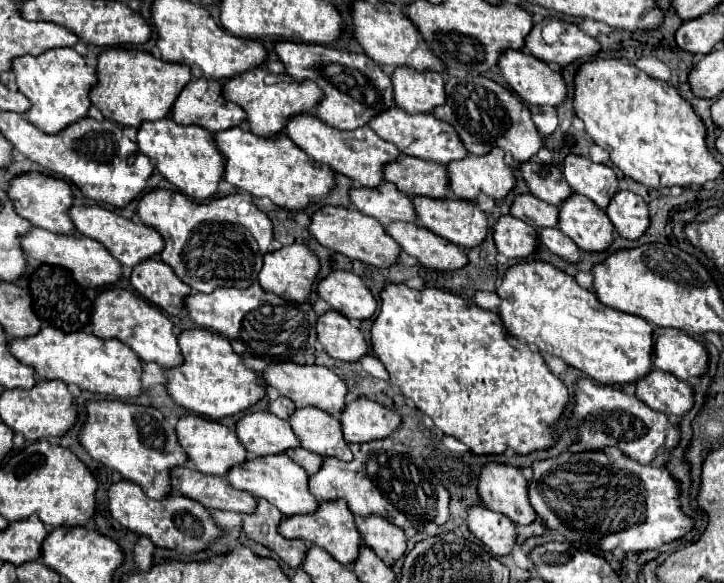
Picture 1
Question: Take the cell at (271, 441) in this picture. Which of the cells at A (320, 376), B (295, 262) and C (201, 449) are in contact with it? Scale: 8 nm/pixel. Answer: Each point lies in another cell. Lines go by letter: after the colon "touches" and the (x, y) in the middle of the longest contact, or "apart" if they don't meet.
A: apart
B: apart
C: touches (240, 442)

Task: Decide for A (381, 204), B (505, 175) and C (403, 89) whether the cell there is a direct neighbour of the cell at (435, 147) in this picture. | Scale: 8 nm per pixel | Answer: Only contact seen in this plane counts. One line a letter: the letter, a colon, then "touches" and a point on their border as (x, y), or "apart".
A: apart
B: touches (457, 159)
C: touches (412, 113)

